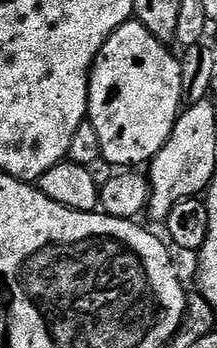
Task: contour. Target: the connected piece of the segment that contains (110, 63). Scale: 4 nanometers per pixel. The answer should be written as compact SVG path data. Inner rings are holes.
M126 20L122 26L101 46L91 70L91 81L87 87L87 120L97 130L101 141L103 159L119 170L131 170L136 166L150 165L161 146L169 142L173 126L184 107L183 65L178 55L170 52L164 41L158 40L139 20Z

